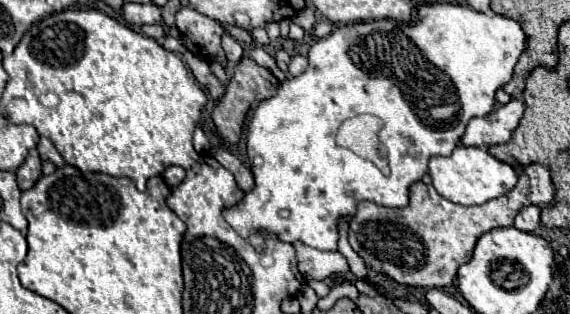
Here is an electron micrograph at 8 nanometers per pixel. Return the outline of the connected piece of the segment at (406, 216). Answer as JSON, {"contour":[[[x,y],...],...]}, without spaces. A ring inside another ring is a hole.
{"contour":[[[530,164],[524,170],[524,174],[518,178],[518,184],[510,192],[506,192],[498,198],[492,198],[492,200],[488,200],[480,206],[454,204],[454,202],[442,198],[434,190],[432,184],[426,186],[424,182],[414,182],[410,186],[410,204],[406,208],[386,208],[386,206],[374,204],[374,202],[360,202],[358,210],[356,210],[356,216],[352,218],[352,222],[348,226],[348,242],[354,248],[354,252],[364,260],[366,268],[376,272],[376,274],[388,276],[390,280],[394,280],[398,284],[404,284],[404,286],[444,288],[444,286],[452,284],[458,268],[472,258],[476,240],[482,234],[486,234],[494,228],[500,228],[500,226],[512,226],[516,214],[524,206],[534,204],[538,208],[544,208],[552,200],[554,200],[554,184],[550,180],[548,170],[540,164]]]}

